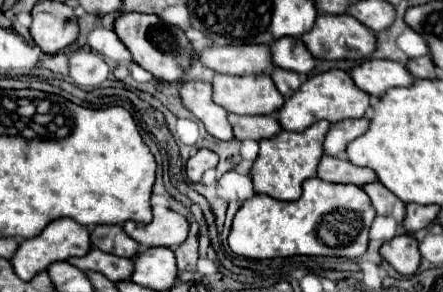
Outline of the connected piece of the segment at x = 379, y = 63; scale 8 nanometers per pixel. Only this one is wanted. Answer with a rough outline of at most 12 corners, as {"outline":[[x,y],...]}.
{"outline":[[367,59],[349,75],[376,99],[413,83],[405,65]]}

